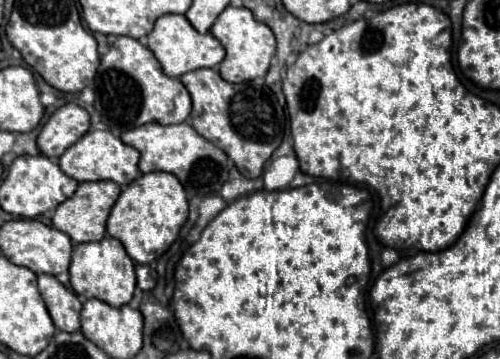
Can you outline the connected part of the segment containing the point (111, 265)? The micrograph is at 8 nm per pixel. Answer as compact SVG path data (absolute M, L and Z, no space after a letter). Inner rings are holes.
M106 235L102 241L96 243L80 243L72 253L70 285L84 299L88 299L90 293L94 299L100 299L112 307L122 307L130 303L136 289L134 261L128 257L124 245L110 235Z

